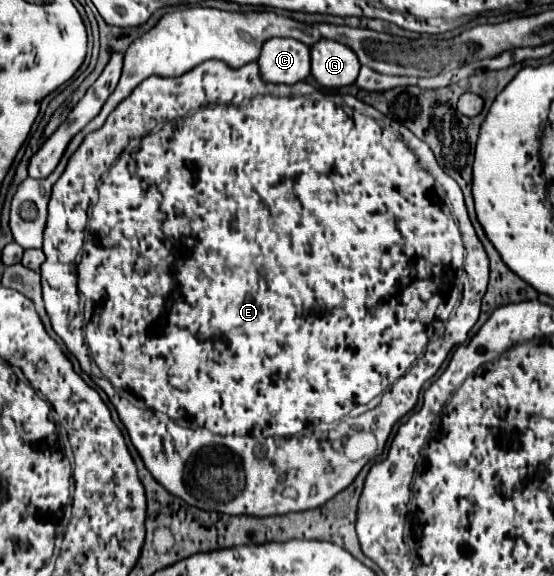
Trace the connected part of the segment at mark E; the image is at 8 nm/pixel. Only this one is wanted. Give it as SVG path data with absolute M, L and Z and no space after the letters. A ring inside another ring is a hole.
M207 60L207 62L201 62L199 66L195 66L193 70L185 72L179 78L159 78L159 76L145 78L131 92L131 96L125 98L111 112L111 116L107 118L107 122L103 124L103 128L97 130L97 132L93 132L93 134L87 134L85 140L83 140L83 144L79 146L79 150L71 156L65 172L61 174L61 180L57 180L57 184L53 186L53 196L49 200L49 224L45 228L45 242L43 242L43 252L45 252L47 260L41 264L41 284L43 284L45 310L49 314L49 320L51 320L51 326L55 330L55 334L65 342L65 346L69 348L69 352L79 360L81 370L85 370L87 374L91 374L91 366L95 362L99 366L101 374L113 384L115 392L119 394L119 400L117 402L113 400L111 404L115 406L121 422L125 424L125 428L127 428L127 432L131 436L131 442L137 448L137 452L141 454L145 466L149 468L149 472L153 474L153 478L161 486L167 488L167 492L173 492L175 496L179 496L187 504L199 506L201 510L215 510L215 512L225 512L225 514L231 514L231 516L237 516L237 514L247 514L247 516L277 516L277 514L303 512L303 510L311 510L311 508L323 506L329 498L333 498L343 488L347 488L355 480L355 476L361 472L361 468L365 466L365 460L349 460L345 456L345 452L356 452L356 449L360 446L360 441L368 442L368 435L371 435L371 426L373 424L375 426L375 438L377 438L377 442L379 442L379 446L383 450L393 424L399 418L403 418L407 412L411 412L413 406L417 404L417 398L419 398L419 392L421 392L423 384L429 378L435 376L435 372L441 368L441 364L447 358L447 354L451 352L451 348L457 346L457 344L463 344L467 340L469 330L473 328L473 324L479 318L479 308L481 308L481 298L479 296L485 294L485 292L461 292L461 288L459 288L459 276L465 270L465 274L467 274L467 288L473 288L473 284L469 284L469 272L473 272L473 268L477 268L477 260L481 260L481 288L485 288L485 250L483 250L481 240L475 234L475 228L473 228L469 216L467 216L467 207L465 202L463 202L461 188L457 186L457 182L446 172L431 172L431 176L435 178L433 180L429 176L429 172L425 172L425 168L421 168L421 162L417 158L417 148L421 148L417 144L417 140L421 139L413 134L413 144L407 146L407 142L405 142L405 132L407 130L409 129L403 126L401 122L389 120L387 116L383 116L375 108L359 102L353 96L323 94L323 92L311 88L307 82L299 82L295 86L267 84L267 82L261 80L257 62L247 64L247 66L239 68L239 70L233 70L233 68L229 68L227 64L223 64L219 60ZM79 292L85 296L83 310L79 310ZM457 300L459 300L459 316L451 316L453 308L457 306ZM321 422L325 422L325 424L337 422L332 428L332 438L347 437L344 441L345 452L343 452L343 448L333 448L329 432L315 432L313 430Z

